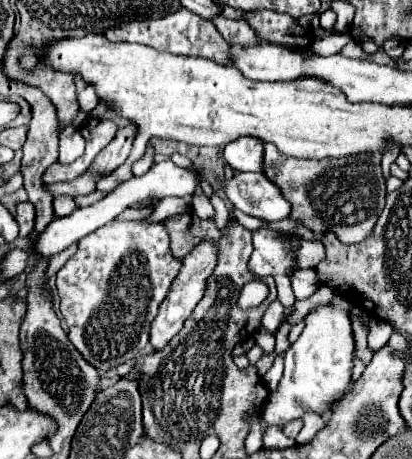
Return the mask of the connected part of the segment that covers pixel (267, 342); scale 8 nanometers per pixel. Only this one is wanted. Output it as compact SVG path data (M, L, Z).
M262 325L258 327L258 331L254 333L256 343L264 349L264 353L272 353L274 351L274 335L270 335Z

